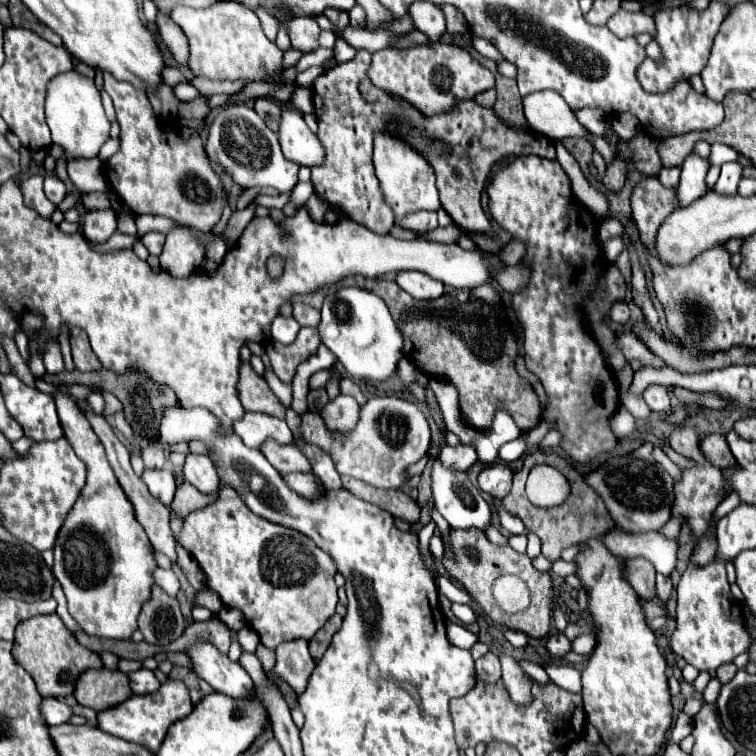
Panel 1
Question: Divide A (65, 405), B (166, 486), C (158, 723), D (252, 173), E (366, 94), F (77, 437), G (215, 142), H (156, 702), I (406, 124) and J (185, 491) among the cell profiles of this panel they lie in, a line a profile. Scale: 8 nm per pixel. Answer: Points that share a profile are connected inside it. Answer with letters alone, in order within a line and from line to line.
A F
B
C H
D G
E I
J

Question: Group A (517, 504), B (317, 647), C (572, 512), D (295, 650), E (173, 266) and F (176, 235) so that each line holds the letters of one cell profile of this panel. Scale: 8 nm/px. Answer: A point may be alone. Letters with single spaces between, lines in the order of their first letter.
A C
B
D
E F

